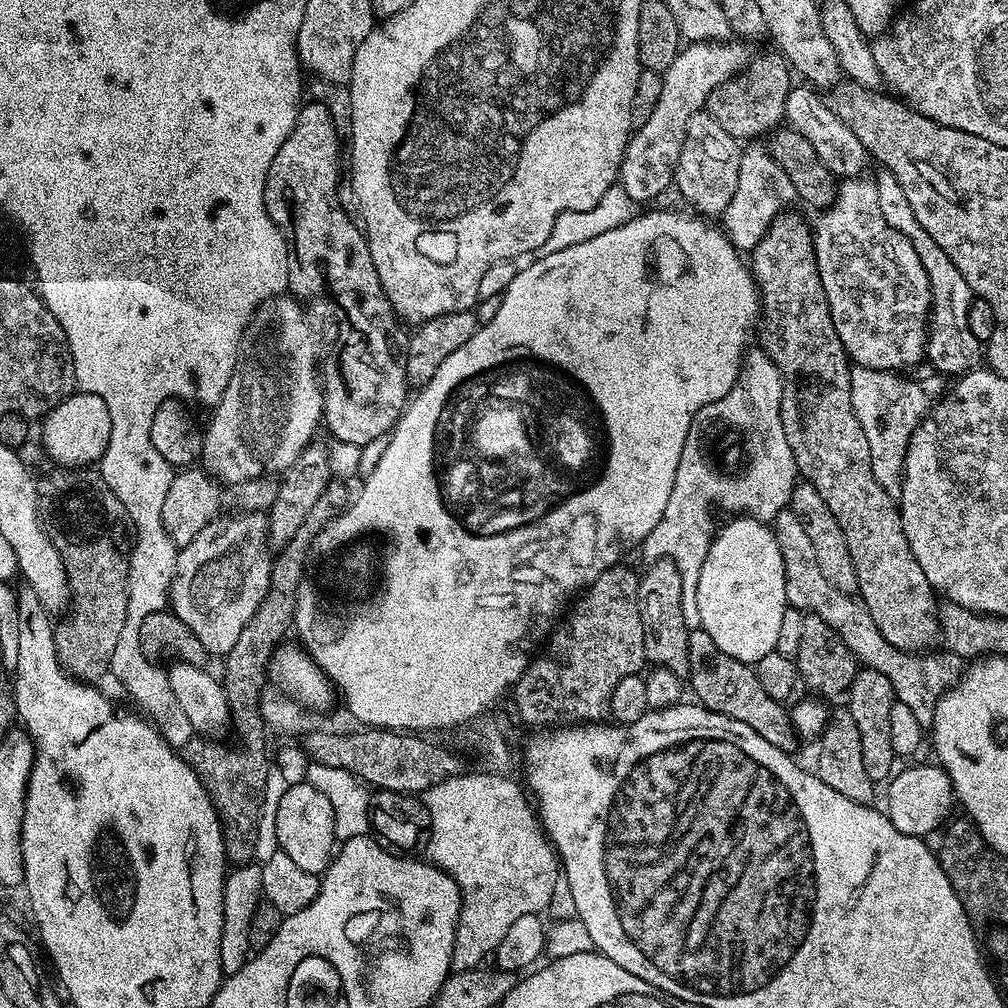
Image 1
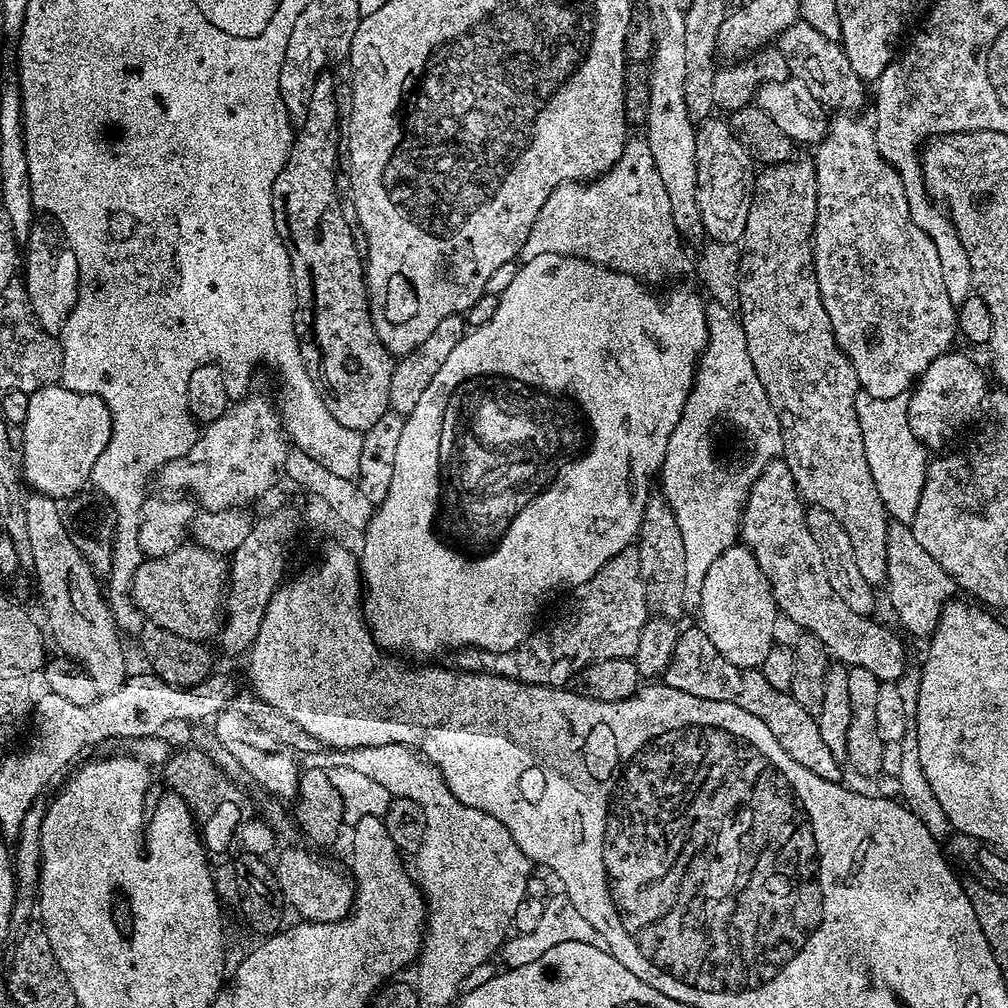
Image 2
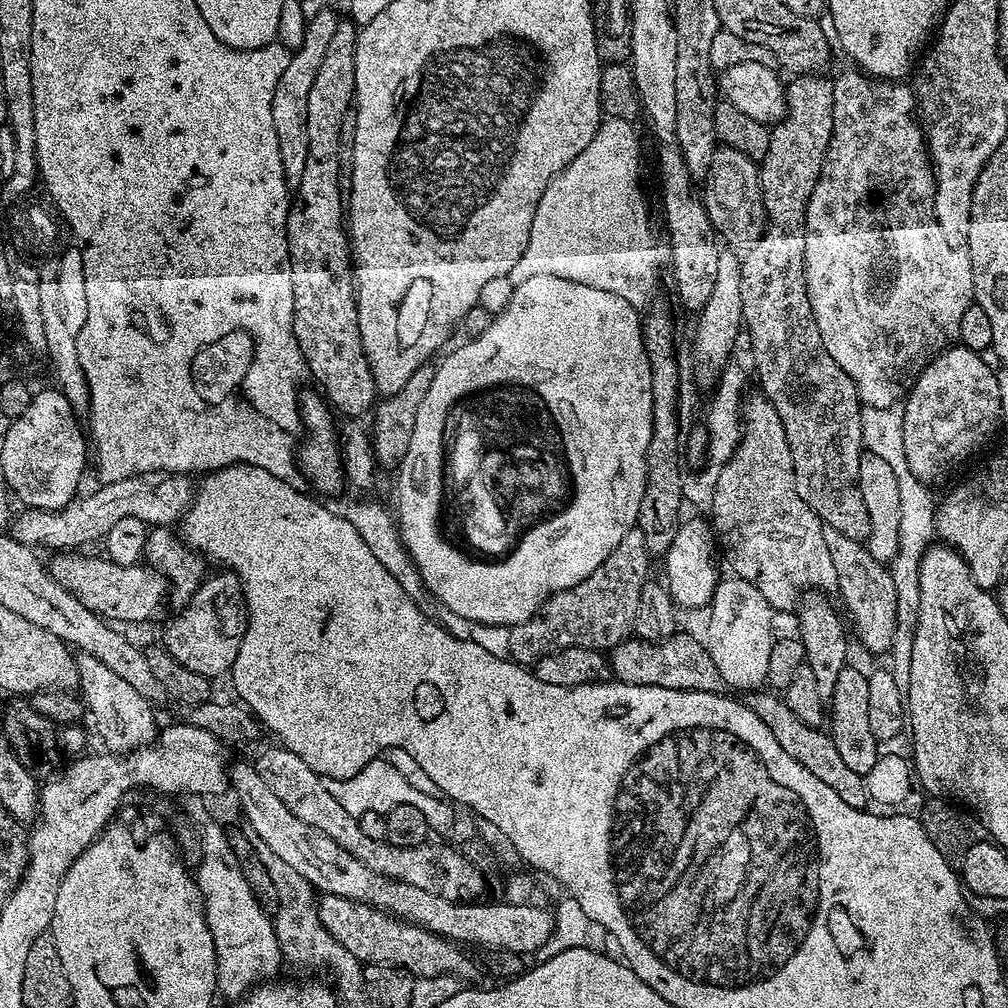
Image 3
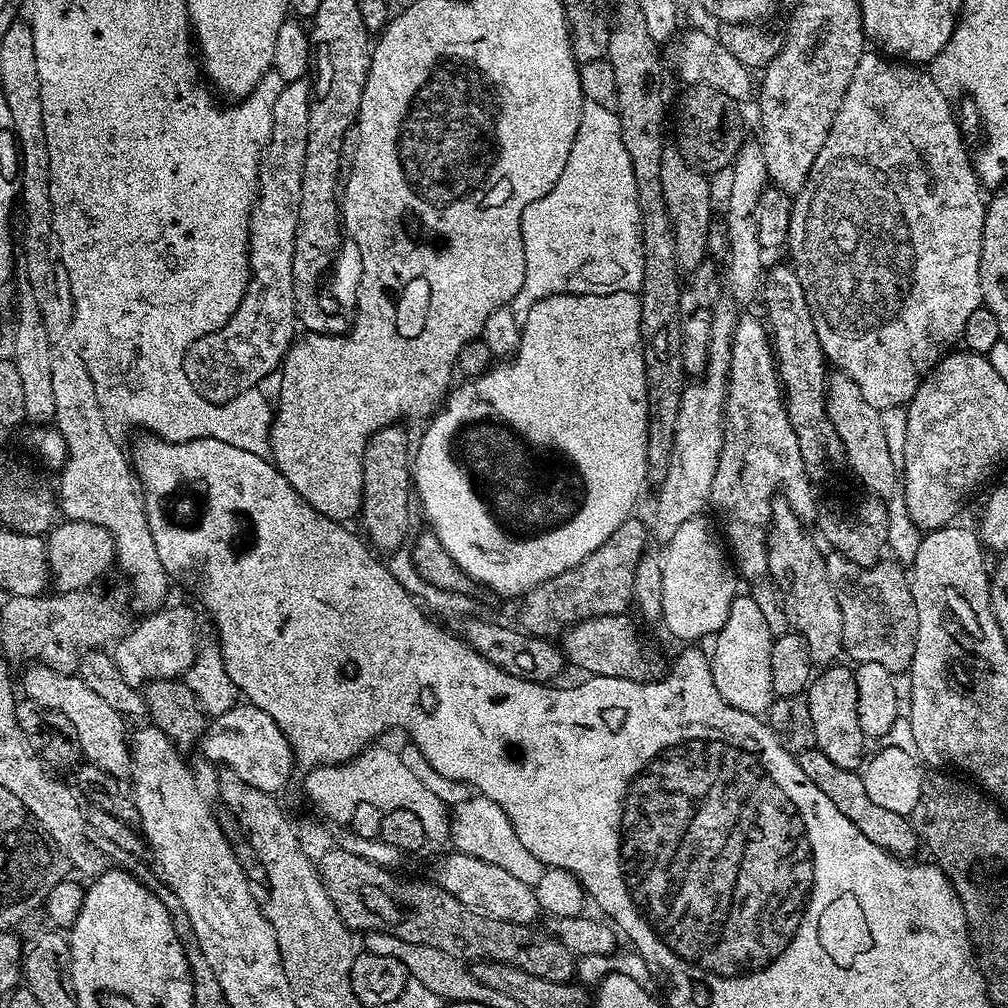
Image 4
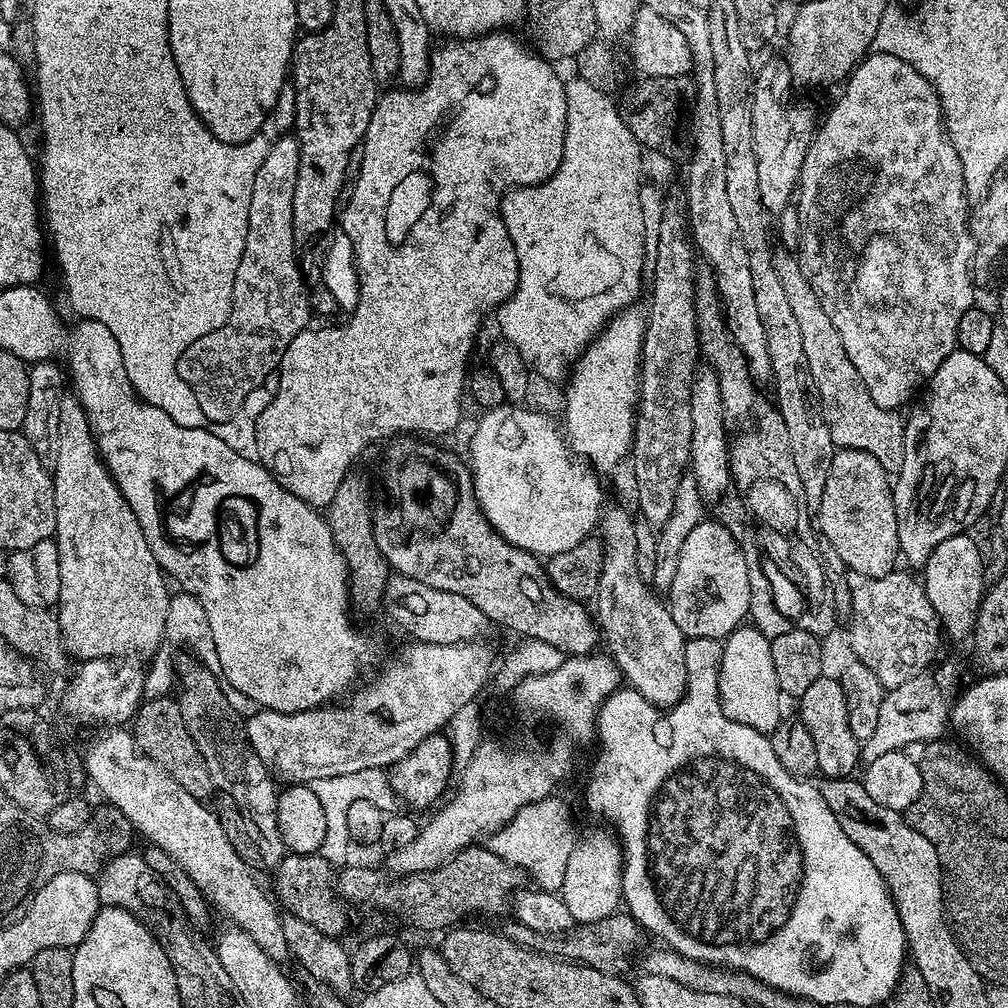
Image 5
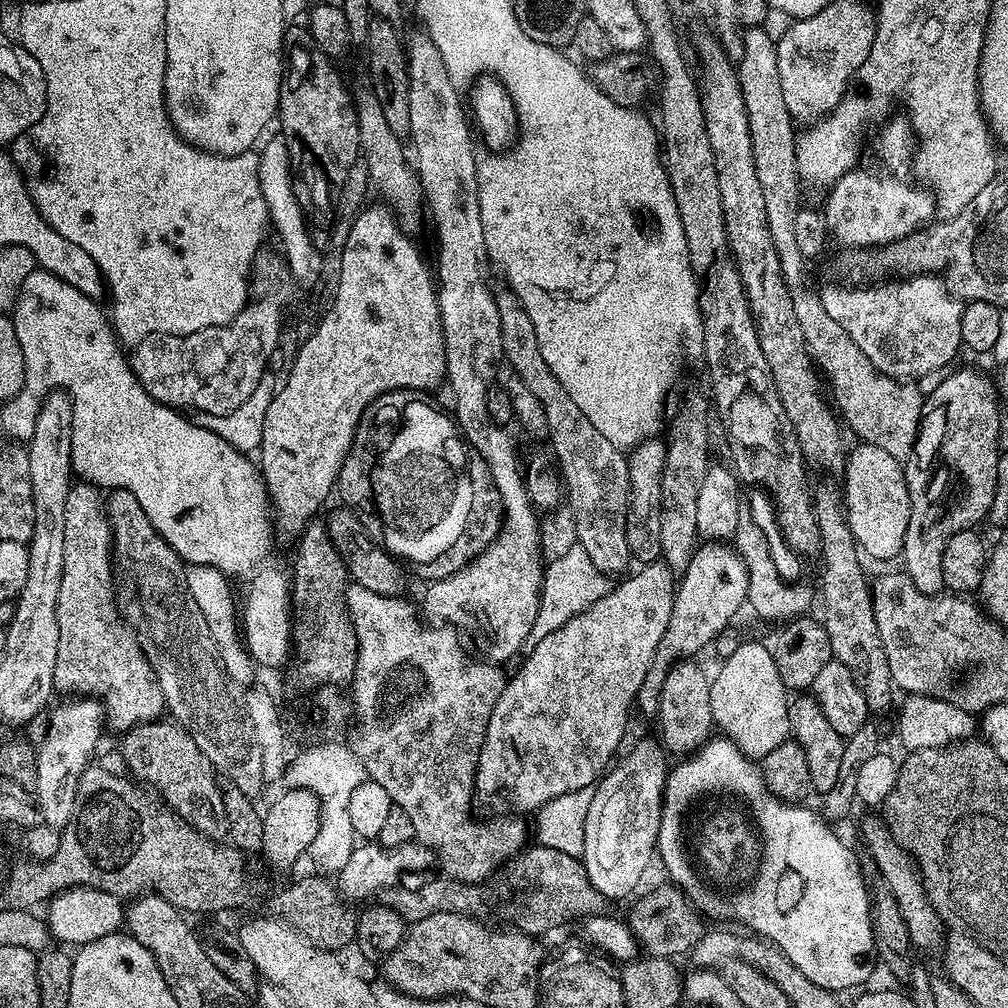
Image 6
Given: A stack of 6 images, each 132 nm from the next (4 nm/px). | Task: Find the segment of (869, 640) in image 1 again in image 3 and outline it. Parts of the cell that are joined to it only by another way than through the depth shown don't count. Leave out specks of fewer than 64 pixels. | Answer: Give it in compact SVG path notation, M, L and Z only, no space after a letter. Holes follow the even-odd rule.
M755 395L743 401L740 445L720 468L710 525L733 573L750 582L773 610L791 612L809 590L835 593L838 570L826 550L824 521L802 502L796 489L790 442L786 442L778 410L764 395Z

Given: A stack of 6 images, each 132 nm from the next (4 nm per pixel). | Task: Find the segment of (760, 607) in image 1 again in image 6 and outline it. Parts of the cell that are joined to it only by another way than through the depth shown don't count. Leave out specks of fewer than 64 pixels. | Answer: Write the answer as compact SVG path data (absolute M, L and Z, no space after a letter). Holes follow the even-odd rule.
M740 642L734 654L722 660L710 680L710 710L715 727L735 742L749 758L763 758L789 739L789 689L784 687L771 647Z

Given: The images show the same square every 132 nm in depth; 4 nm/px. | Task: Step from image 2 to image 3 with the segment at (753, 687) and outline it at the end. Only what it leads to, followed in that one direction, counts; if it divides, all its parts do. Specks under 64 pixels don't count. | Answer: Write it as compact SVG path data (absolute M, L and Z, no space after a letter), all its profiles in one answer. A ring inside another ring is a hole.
M684 630L658 642L639 638L623 640L611 649L610 670L622 684L662 686L666 690L687 692L720 692L725 687L724 679L718 674L718 666L714 666L714 658L710 658L707 643L703 639L695 640ZM749 691L746 703L750 710L754 710L754 714L758 714L758 718L762 718L762 722L766 722L766 726L770 726L774 738L778 738L778 746L782 746L782 750L786 750L790 758L806 766L810 774L814 774L814 778L826 782L826 786L830 786L830 790L834 790L834 794L838 794L842 802L861 810L867 809L870 797L865 777L854 774L854 770L850 770L850 766L842 762L842 757L838 755L838 749L834 747L831 735L823 727L806 725L794 714L794 711L790 710L790 706L783 698L771 691L768 691L769 693L764 691ZM771 694L776 696L771 696Z

